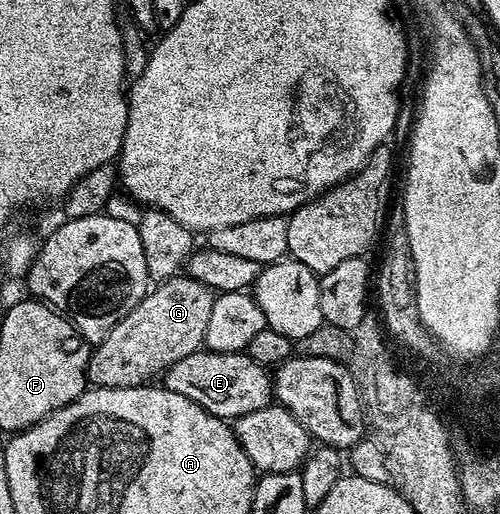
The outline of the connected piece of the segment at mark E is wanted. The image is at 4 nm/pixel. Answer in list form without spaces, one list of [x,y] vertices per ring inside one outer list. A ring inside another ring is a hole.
[[[201,349],[190,353],[190,357],[182,357],[182,361],[174,361],[162,376],[162,385],[174,393],[182,393],[182,397],[190,397],[202,409],[214,413],[219,419],[235,421],[246,413],[254,413],[254,409],[262,409],[269,406],[274,399],[274,379],[269,368],[258,365],[247,353],[235,351],[234,353],[218,353]]]

